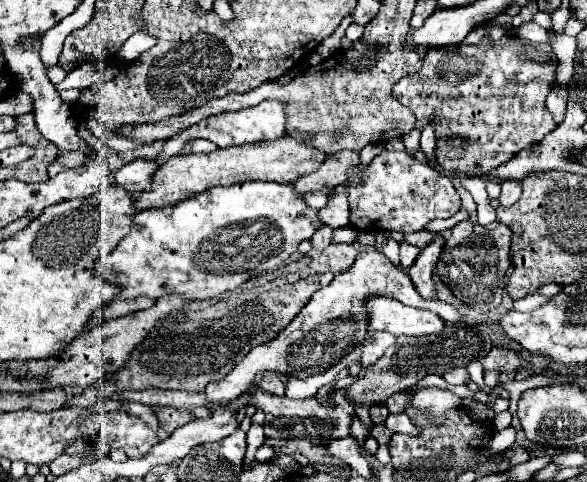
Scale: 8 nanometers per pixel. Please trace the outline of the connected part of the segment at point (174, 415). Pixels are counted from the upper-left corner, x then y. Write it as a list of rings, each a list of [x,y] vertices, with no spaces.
[[[153,406],[151,408],[159,420],[159,426],[165,430],[165,432],[173,432],[175,428],[191,422],[195,416],[189,412],[189,410],[181,410],[181,408],[171,408],[171,406]]]

